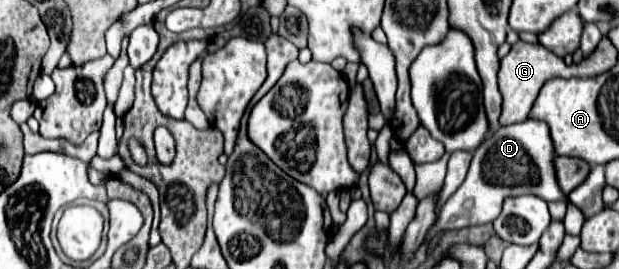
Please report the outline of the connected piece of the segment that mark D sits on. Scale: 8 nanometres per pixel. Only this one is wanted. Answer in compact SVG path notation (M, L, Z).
M527 119L521 123L499 127L485 137L485 141L473 153L467 179L443 205L439 221L429 231L425 243L429 243L429 239L441 229L451 231L469 225L493 223L501 213L507 197L517 197L525 193L537 195L547 203L567 201L555 175L555 149L551 143L549 127L545 121L539 119Z

